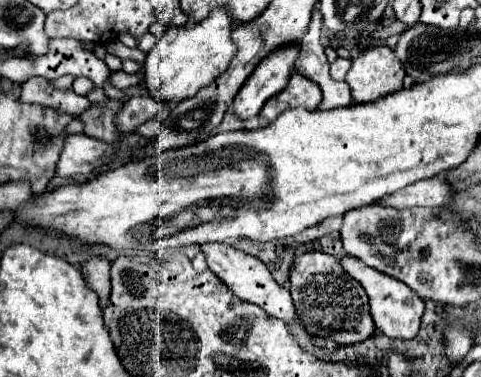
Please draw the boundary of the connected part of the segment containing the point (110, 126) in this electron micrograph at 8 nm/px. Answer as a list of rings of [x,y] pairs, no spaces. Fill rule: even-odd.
[[[104,101],[98,105],[92,105],[88,111],[82,113],[80,121],[86,125],[86,135],[98,141],[104,141],[108,145],[118,143],[120,139],[120,131],[114,125],[114,119],[118,115],[118,111],[122,109],[120,101]]]

